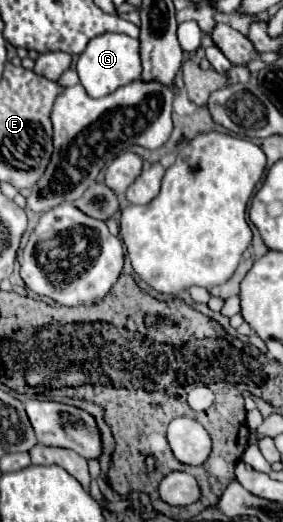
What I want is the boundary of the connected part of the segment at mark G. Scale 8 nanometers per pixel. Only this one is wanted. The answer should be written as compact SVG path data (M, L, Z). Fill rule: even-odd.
M105 32L89 42L85 52L77 60L77 74L81 84L85 86L87 94L91 98L101 98L111 92L115 92L119 86L125 86L133 80L139 80L143 72L141 66L141 52L139 52L139 40L131 38L127 34L113 34Z

